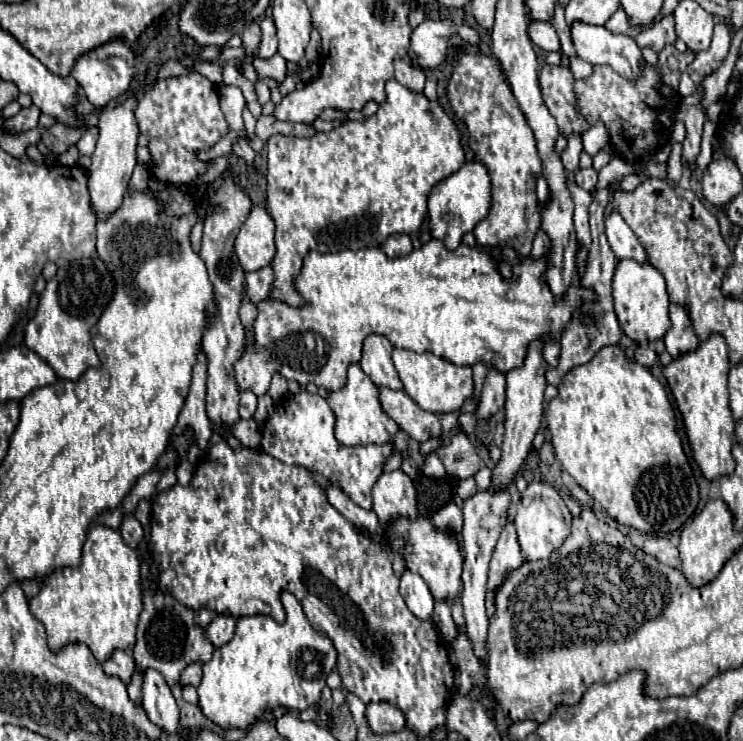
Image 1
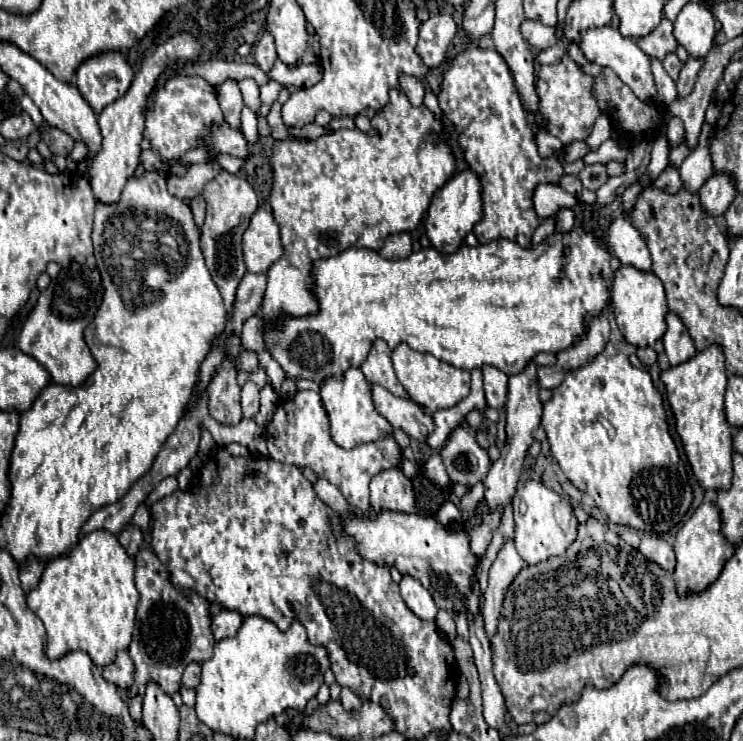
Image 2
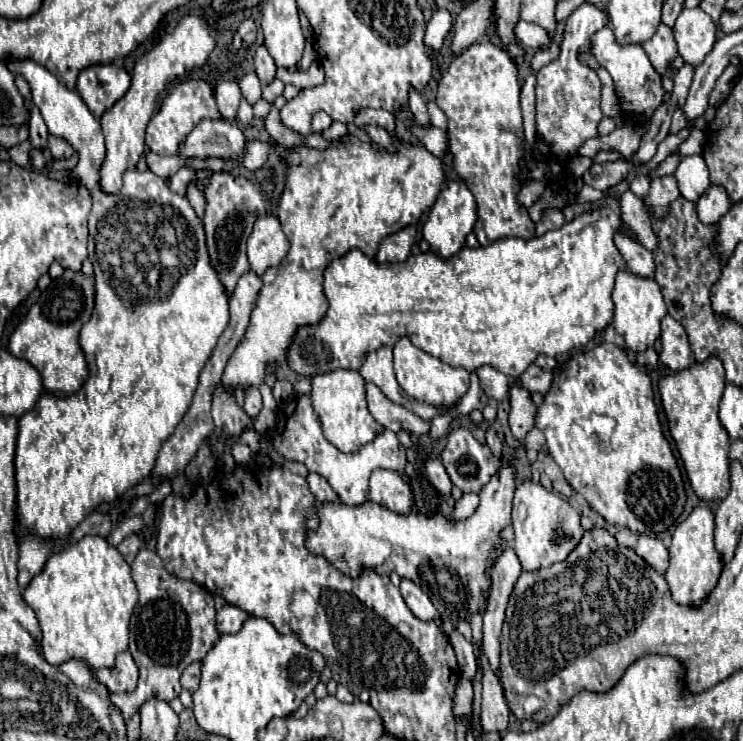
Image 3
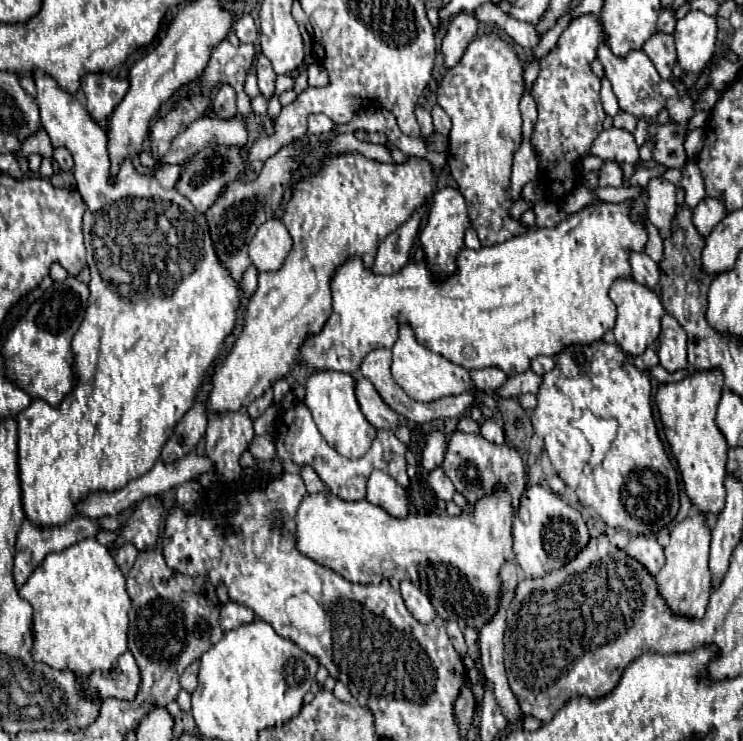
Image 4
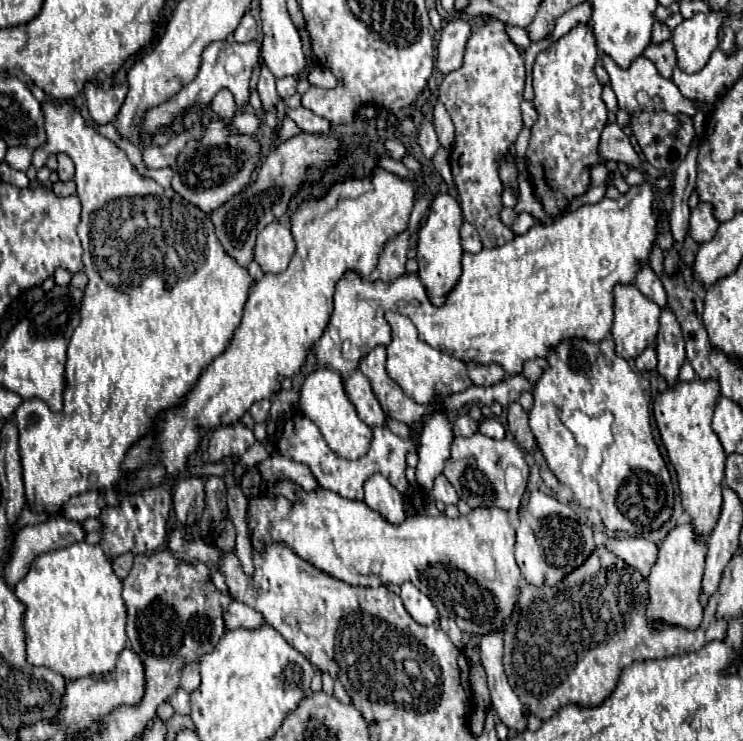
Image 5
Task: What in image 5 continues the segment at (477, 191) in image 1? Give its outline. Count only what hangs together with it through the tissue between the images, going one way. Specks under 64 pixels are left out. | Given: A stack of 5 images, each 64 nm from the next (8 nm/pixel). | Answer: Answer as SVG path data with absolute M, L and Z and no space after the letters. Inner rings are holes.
M438 194L430 204L430 214L426 218L424 228L418 230L418 260L420 268L418 274L428 290L428 296L432 304L442 306L446 294L454 288L454 284L460 278L460 258L462 258L462 246L460 246L460 228L462 228L462 208L456 196L452 194Z

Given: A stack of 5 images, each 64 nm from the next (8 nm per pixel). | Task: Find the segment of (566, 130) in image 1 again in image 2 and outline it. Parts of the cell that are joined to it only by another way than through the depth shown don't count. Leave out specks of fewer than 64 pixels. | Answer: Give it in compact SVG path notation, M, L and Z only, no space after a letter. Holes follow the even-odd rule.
M568 54L554 66L542 66L538 72L538 96L540 96L540 112L548 120L546 130L560 138L564 146L572 140L586 140L590 134L594 120L602 114L596 106L596 98L592 94L592 76L586 76L576 62L570 60Z

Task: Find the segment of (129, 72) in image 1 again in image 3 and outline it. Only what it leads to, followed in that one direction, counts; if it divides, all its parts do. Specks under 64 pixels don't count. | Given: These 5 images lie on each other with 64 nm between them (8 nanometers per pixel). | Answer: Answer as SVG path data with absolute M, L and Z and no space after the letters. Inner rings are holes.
M94 64L80 72L78 92L90 112L100 118L130 86L130 74L116 64Z

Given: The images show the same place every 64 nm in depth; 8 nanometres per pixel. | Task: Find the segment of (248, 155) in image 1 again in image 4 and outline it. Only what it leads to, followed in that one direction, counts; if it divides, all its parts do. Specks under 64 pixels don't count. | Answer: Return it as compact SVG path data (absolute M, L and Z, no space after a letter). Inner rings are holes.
M236 116L230 120L220 118L200 118L192 122L178 138L174 138L172 148L166 156L156 158L150 150L144 150L140 154L140 162L146 168L154 168L158 160L164 160L166 164L182 164L188 160L188 156L194 156L200 152L200 148L206 146L226 146L226 148L244 148L248 138L246 122Z

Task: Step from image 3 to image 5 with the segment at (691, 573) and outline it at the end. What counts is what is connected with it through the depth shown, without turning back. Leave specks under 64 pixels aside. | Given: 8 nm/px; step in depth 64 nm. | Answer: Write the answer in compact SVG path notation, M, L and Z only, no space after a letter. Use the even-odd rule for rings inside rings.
M678 524L670 530L668 538L660 546L660 556L650 576L646 578L650 584L648 596L648 616L654 620L664 620L668 624L684 626L694 630L702 622L702 604L700 604L700 588L704 576L704 560L706 560L706 542L696 536L692 524Z

